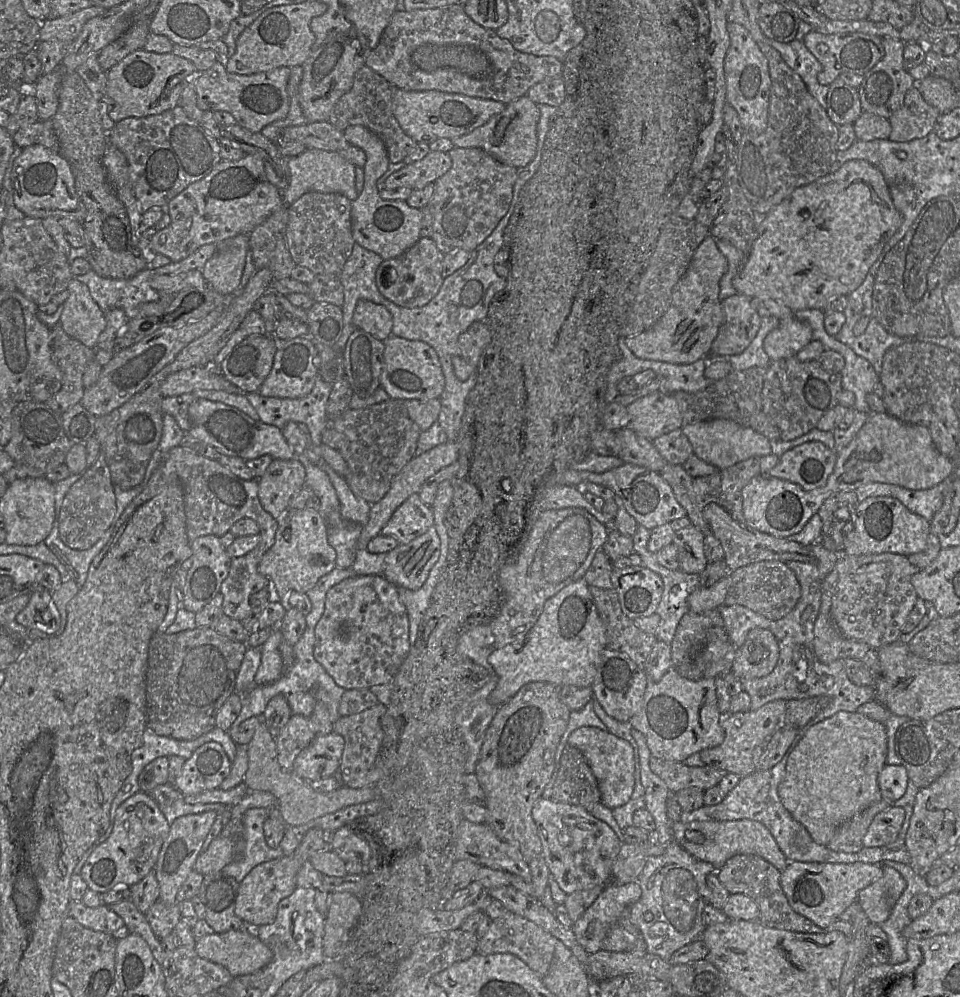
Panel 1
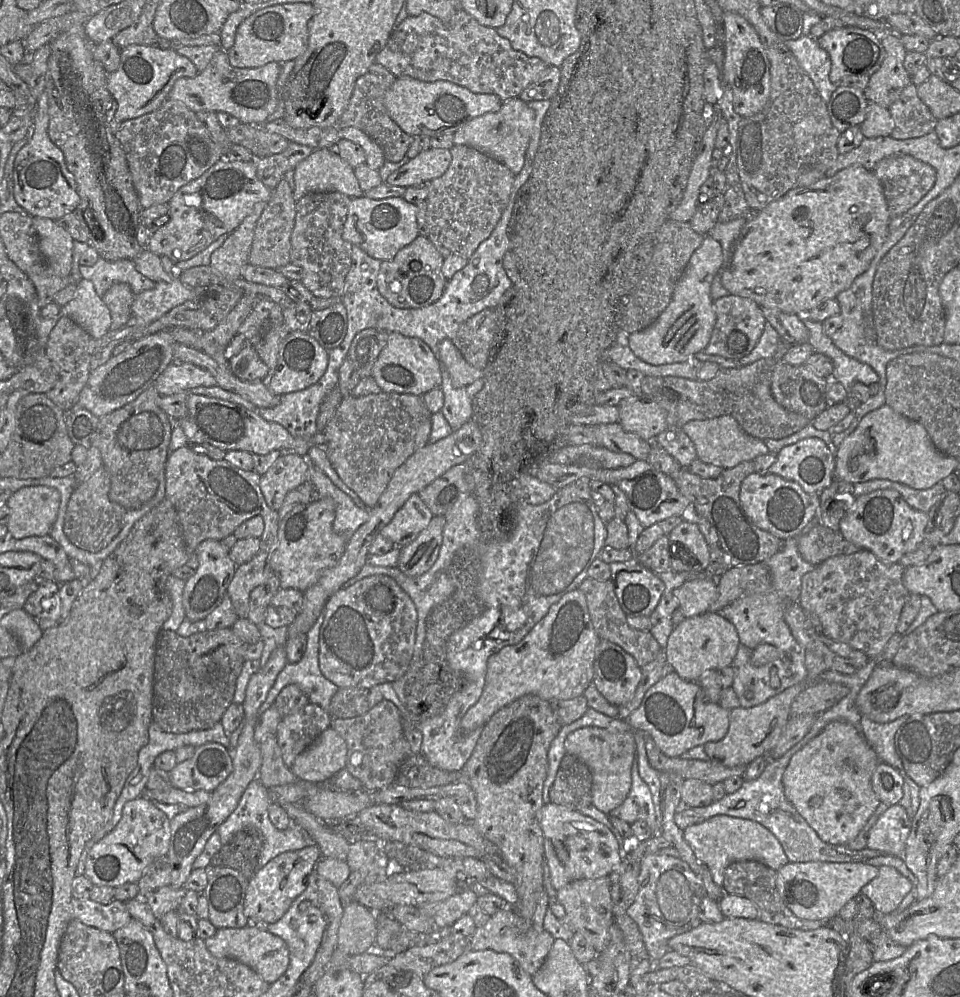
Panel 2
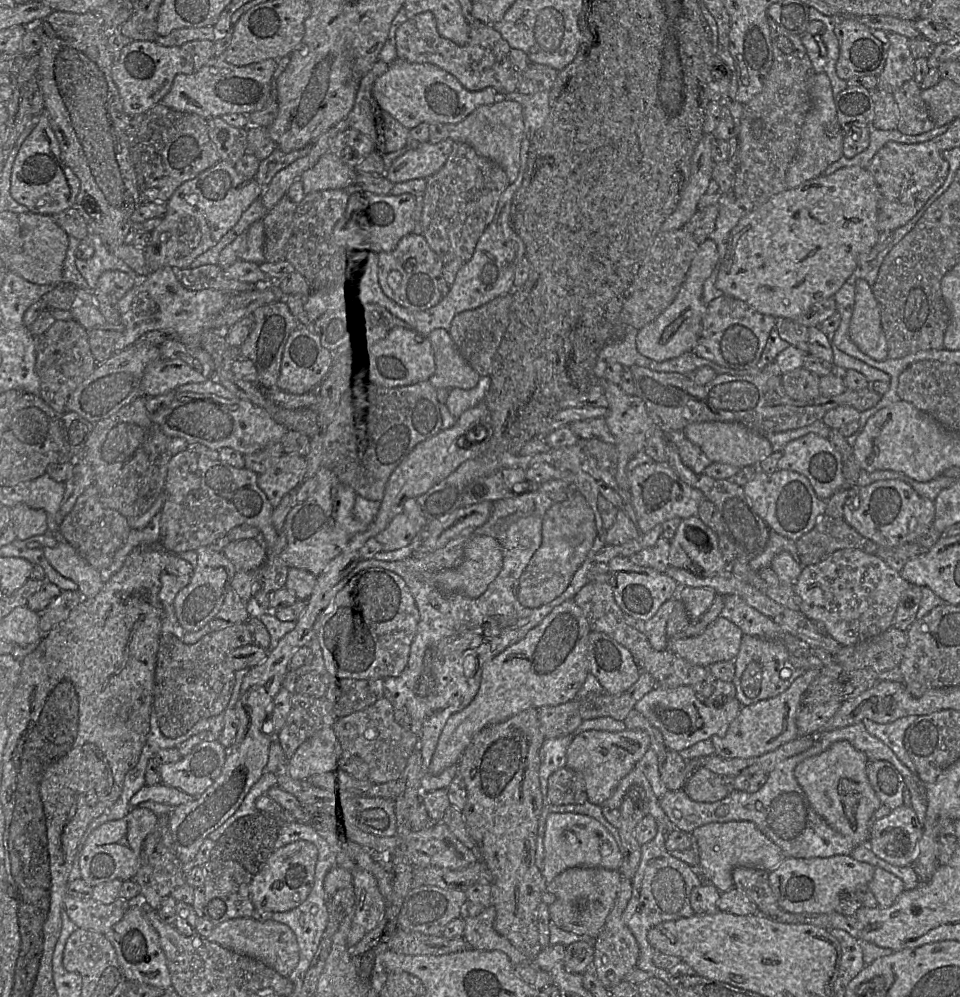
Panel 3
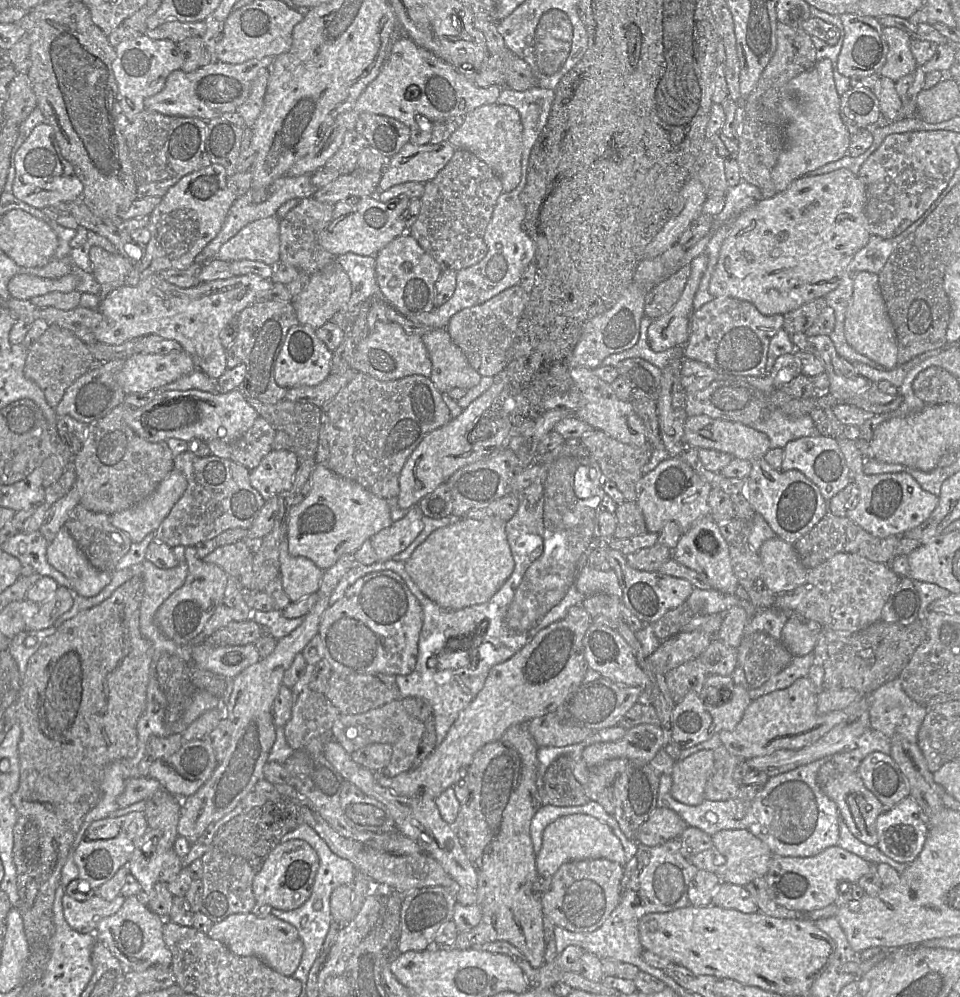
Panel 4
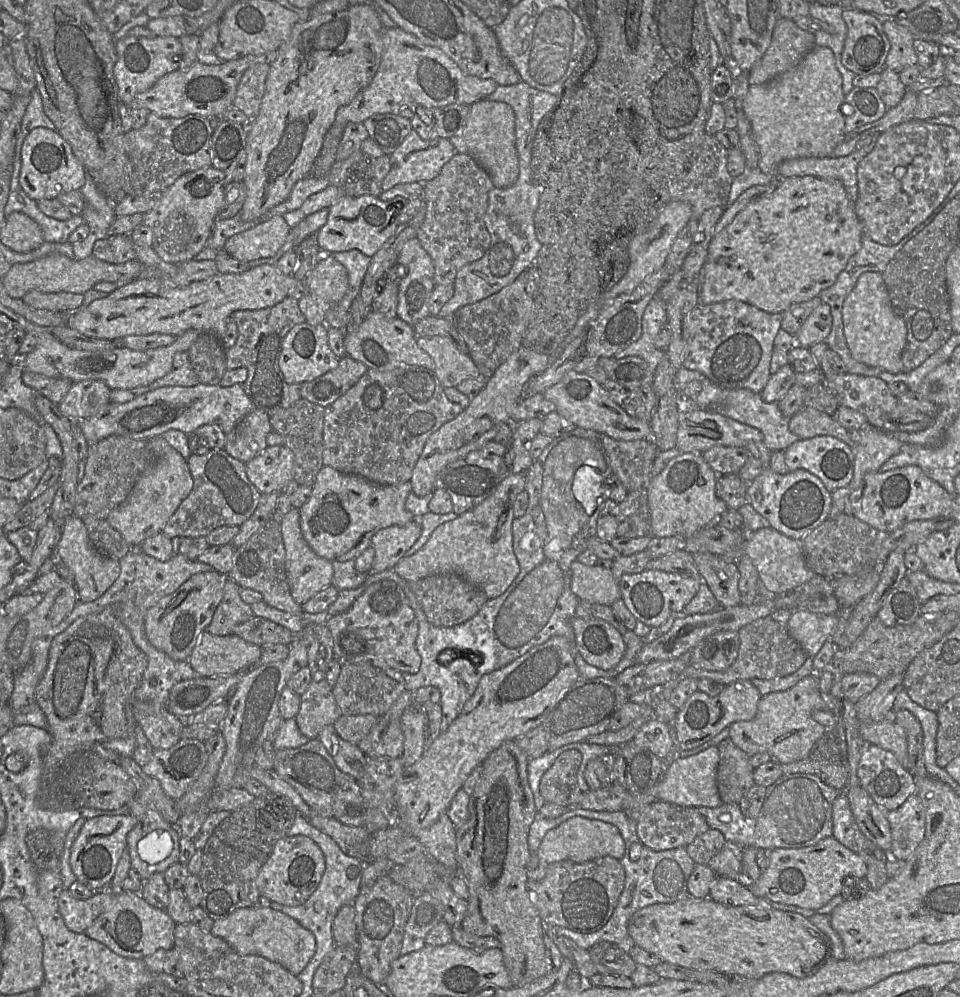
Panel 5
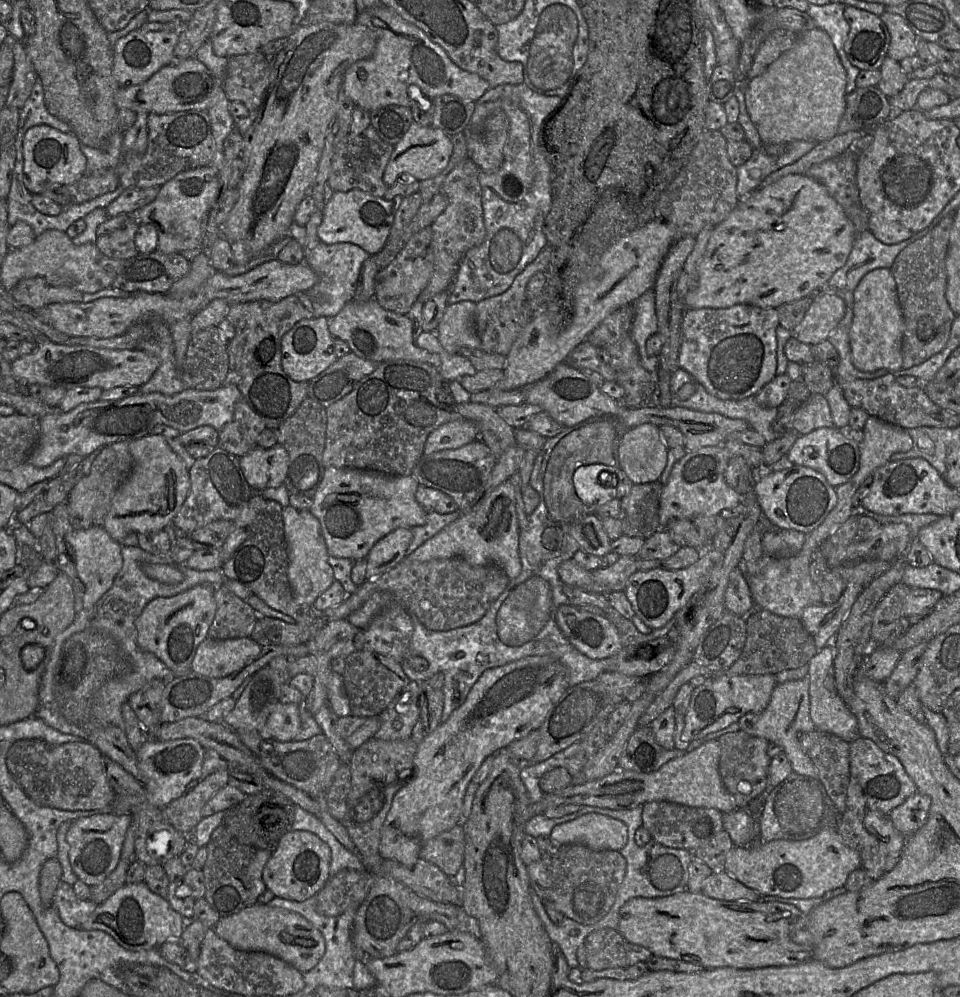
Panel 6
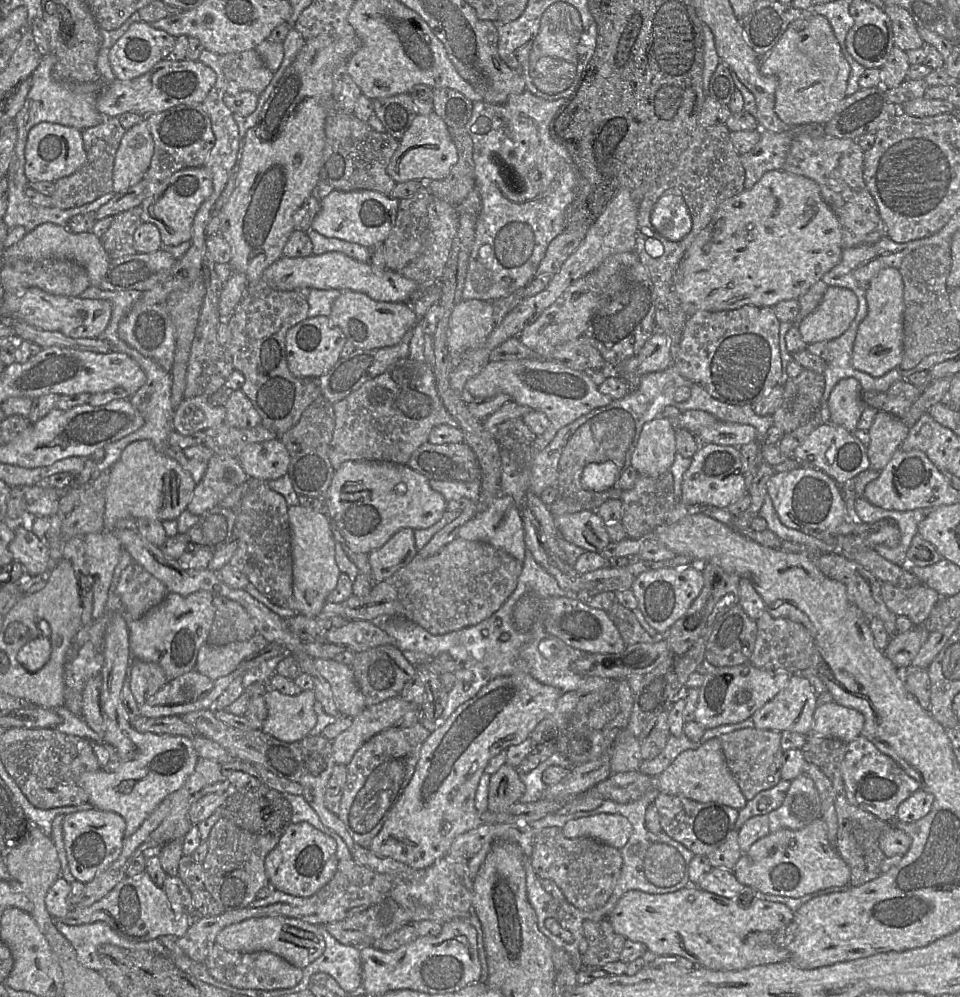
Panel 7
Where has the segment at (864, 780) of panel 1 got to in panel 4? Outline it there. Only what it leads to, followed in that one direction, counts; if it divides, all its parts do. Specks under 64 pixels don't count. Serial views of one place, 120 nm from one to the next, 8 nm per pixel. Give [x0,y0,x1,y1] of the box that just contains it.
[817,761,883,846]

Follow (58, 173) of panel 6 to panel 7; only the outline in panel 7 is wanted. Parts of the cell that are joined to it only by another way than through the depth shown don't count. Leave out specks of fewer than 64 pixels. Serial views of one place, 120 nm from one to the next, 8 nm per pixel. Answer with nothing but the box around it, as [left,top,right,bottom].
[25,122,87,182]

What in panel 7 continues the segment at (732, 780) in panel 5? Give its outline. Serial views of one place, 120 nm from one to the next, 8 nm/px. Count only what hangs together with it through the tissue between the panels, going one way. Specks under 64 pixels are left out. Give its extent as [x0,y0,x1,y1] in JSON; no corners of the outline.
[718,727,784,801]

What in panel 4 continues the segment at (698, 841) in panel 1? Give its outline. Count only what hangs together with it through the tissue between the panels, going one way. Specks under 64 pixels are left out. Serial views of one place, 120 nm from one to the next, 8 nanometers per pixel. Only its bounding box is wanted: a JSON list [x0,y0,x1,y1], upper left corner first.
[712,829,773,887]

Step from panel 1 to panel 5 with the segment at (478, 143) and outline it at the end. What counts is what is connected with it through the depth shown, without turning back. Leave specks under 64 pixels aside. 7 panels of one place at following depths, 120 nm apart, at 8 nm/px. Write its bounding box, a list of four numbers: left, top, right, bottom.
[449,99,519,188]

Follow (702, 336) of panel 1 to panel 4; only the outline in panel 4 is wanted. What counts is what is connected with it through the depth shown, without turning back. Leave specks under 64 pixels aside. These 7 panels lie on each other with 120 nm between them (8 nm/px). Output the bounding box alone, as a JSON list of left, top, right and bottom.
[647,253,707,352]

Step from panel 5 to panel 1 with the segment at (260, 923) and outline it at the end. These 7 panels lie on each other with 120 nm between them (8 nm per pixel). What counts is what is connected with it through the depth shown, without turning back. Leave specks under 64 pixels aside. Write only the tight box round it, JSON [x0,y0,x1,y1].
[195,930,273,977]

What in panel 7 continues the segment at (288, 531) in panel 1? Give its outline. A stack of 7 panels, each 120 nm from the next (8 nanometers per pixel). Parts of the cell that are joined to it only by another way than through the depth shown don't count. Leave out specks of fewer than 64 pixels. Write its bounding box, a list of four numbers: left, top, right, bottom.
[325,461,447,553]

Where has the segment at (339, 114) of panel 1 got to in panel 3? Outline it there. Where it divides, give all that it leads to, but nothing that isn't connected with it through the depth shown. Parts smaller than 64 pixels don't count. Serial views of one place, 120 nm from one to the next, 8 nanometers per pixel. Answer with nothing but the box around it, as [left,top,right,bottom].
[343,59,409,156]

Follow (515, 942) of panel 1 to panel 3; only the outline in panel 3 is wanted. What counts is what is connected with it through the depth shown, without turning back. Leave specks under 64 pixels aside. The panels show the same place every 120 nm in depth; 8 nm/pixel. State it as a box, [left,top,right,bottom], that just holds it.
[463,905,533,965]

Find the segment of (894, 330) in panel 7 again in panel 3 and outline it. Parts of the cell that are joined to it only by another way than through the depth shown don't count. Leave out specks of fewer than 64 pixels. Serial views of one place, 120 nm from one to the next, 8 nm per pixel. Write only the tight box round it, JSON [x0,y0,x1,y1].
[849,279,888,361]

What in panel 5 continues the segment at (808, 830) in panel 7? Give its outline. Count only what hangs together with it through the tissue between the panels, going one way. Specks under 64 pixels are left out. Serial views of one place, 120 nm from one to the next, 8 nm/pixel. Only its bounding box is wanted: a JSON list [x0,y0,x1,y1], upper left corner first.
[707,835,867,909]

